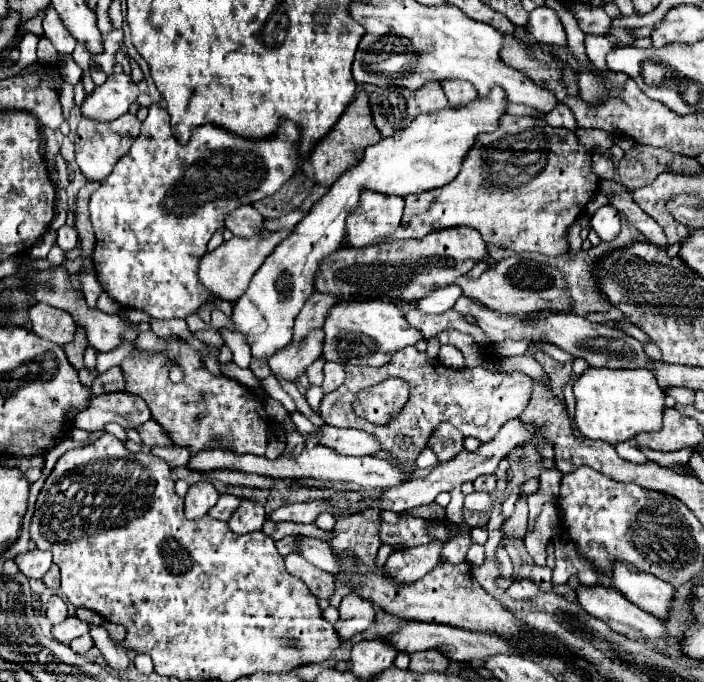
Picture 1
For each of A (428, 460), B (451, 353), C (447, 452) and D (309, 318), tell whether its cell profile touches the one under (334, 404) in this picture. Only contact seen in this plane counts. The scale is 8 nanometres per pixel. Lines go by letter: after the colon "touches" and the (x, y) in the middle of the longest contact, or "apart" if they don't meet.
A: touches (420, 453)
B: touches (448, 365)
C: touches (451, 425)
D: apart

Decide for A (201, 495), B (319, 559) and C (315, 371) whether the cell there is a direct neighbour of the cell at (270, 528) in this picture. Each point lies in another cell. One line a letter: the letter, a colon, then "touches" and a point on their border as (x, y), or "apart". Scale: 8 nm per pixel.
A: apart
B: touches (315, 537)
C: apart

